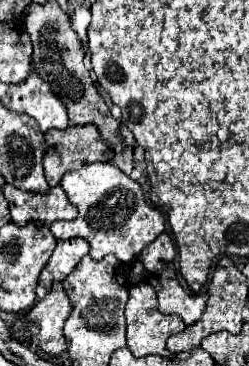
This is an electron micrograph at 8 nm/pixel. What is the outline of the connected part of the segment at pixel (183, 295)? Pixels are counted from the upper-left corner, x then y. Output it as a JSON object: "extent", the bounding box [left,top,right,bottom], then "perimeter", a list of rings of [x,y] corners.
{"extent":[155,278,209,326],"perimeter":[[[177,278],[157,284],[155,290],[157,290],[157,298],[159,298],[159,310],[163,314],[181,316],[187,326],[195,324],[201,318],[201,314],[205,312],[209,293],[191,294],[187,288],[185,290],[181,288]]]}

